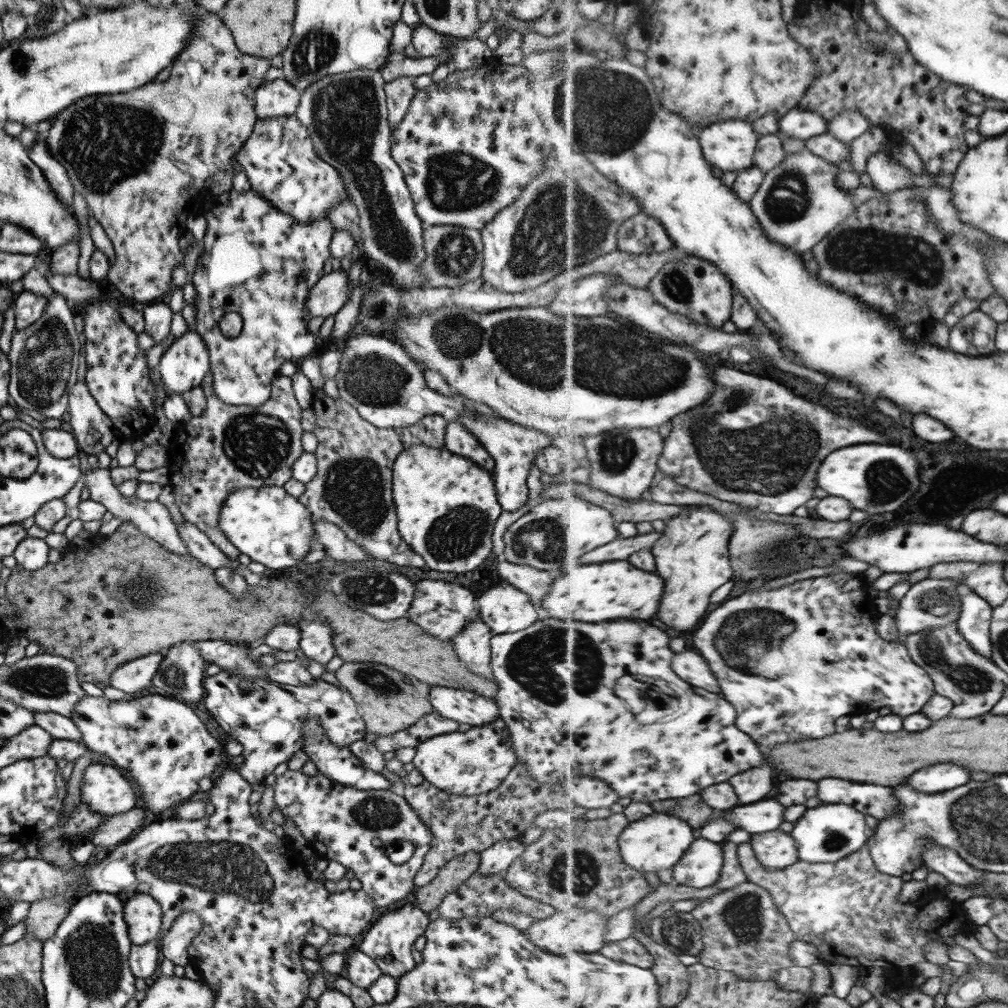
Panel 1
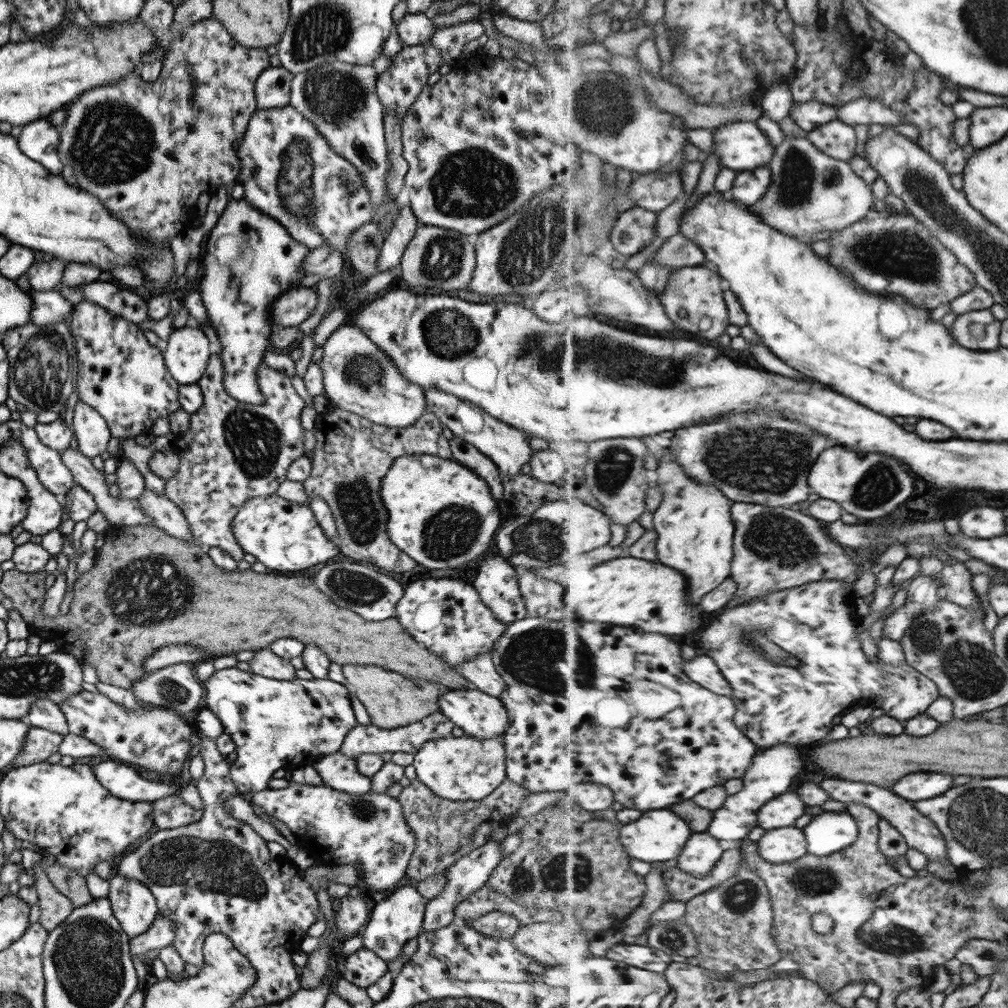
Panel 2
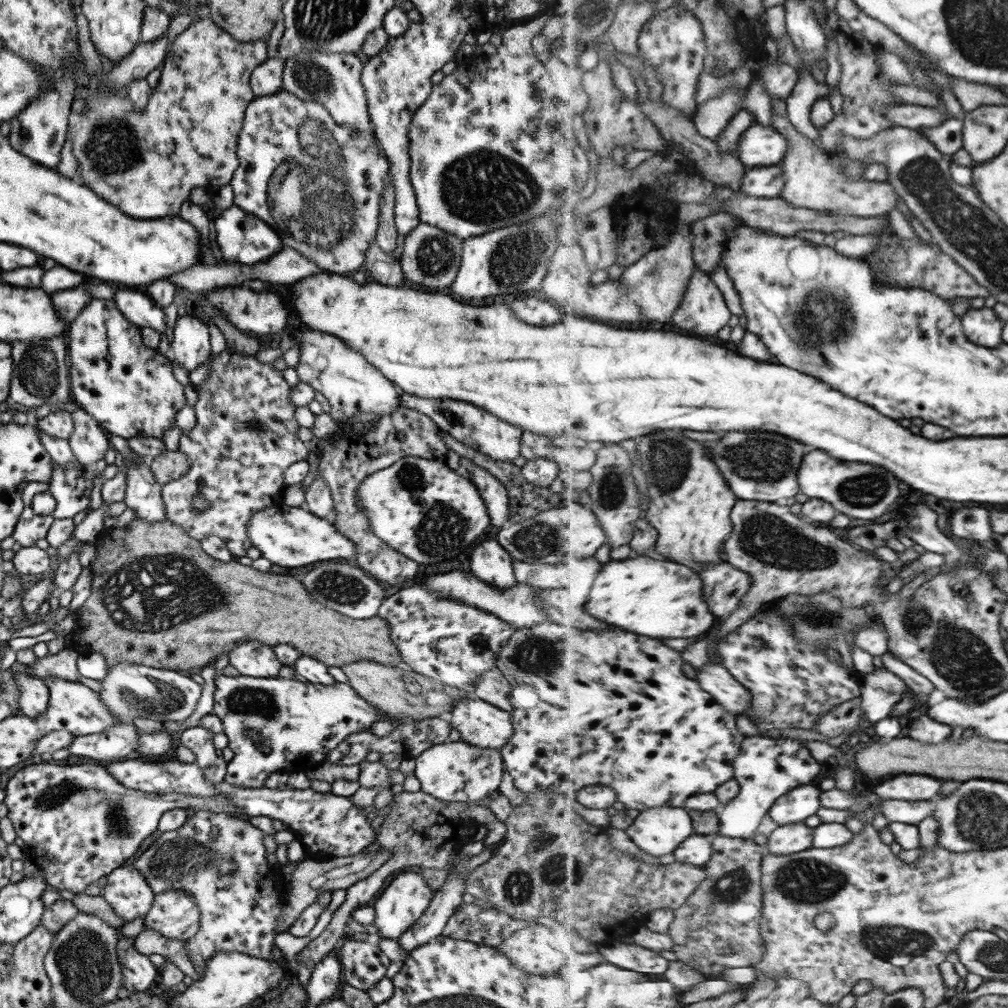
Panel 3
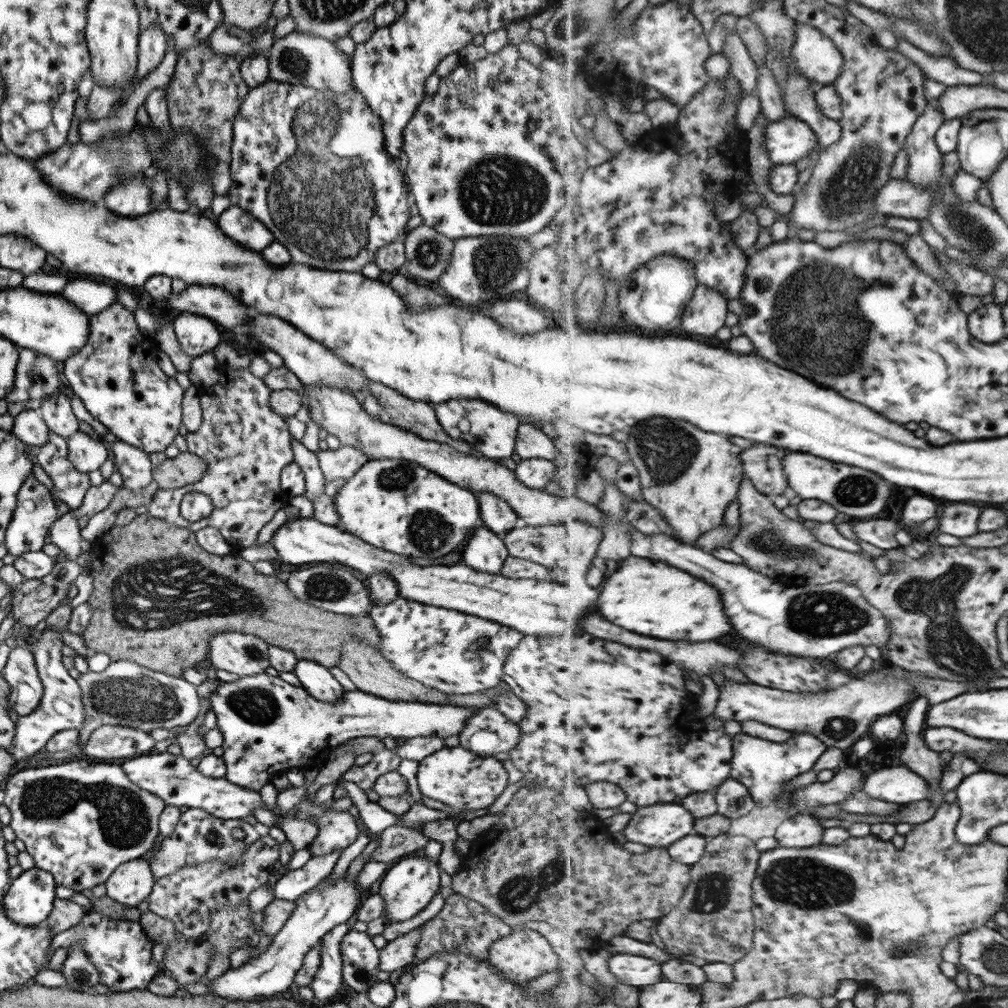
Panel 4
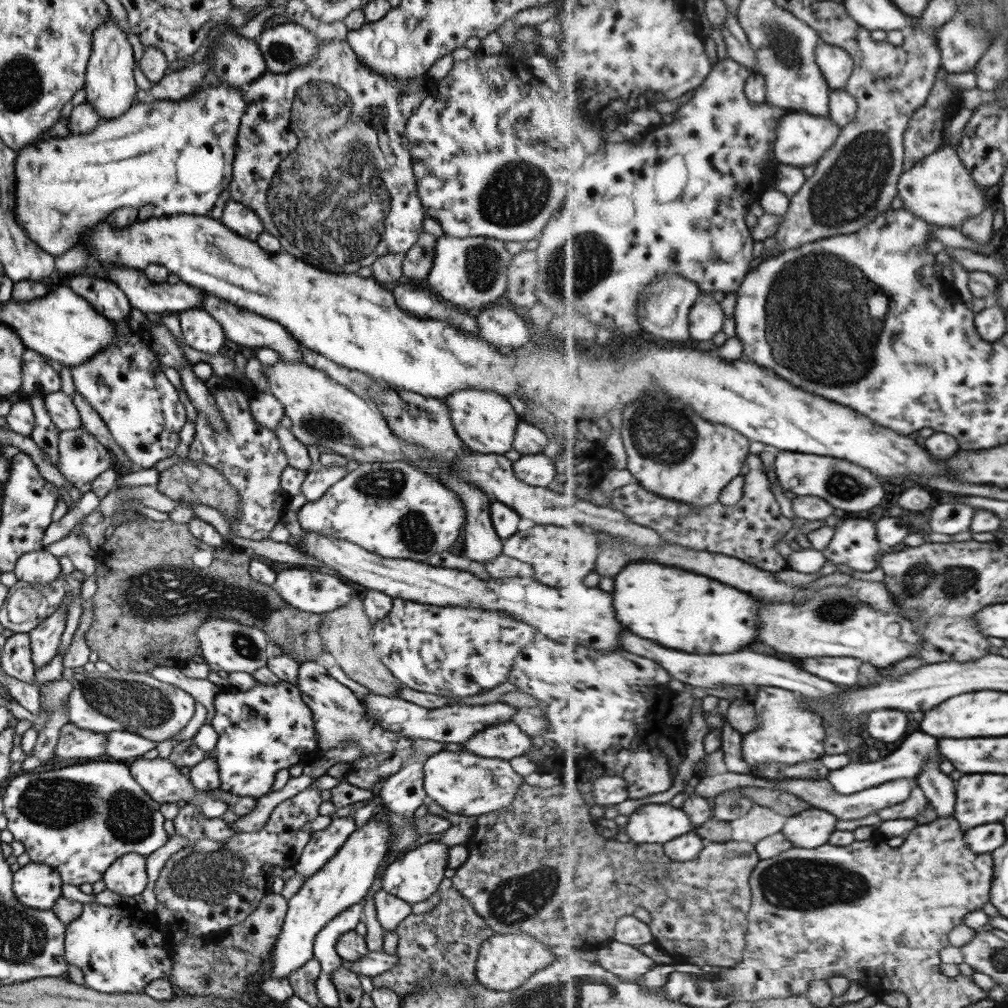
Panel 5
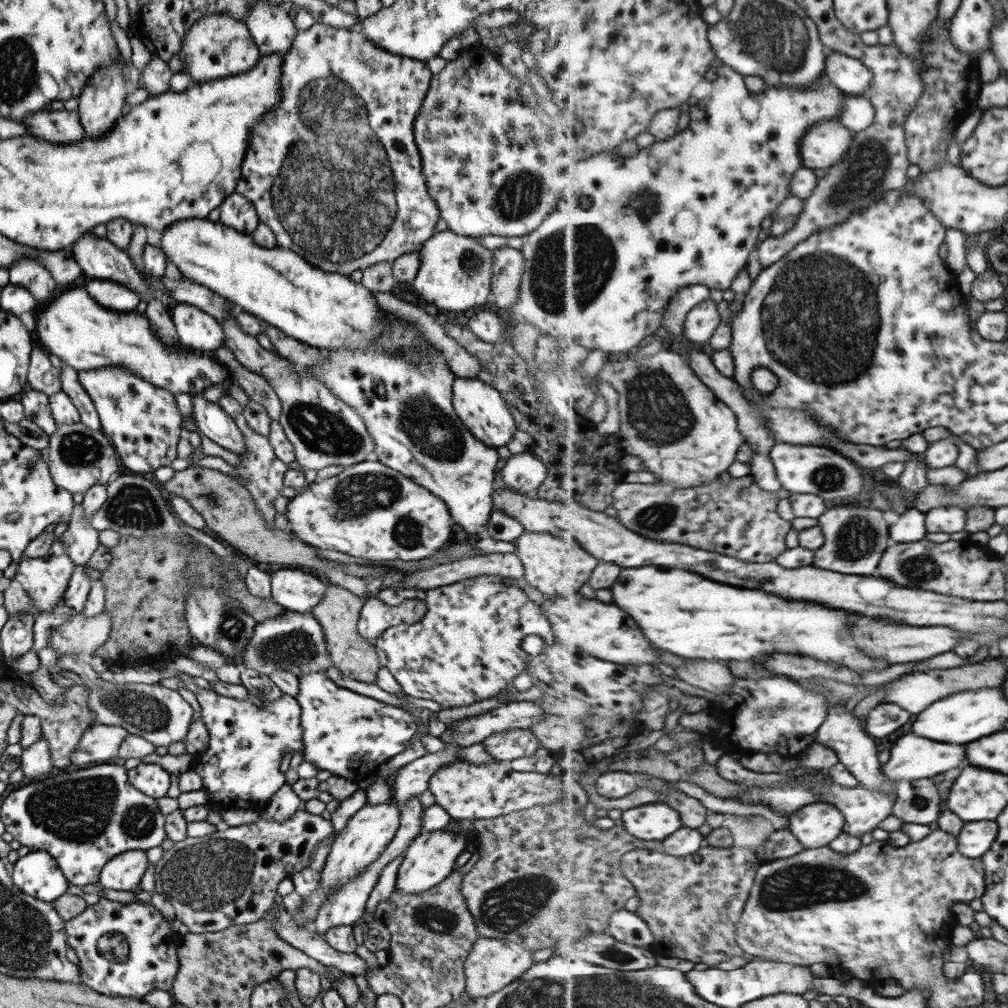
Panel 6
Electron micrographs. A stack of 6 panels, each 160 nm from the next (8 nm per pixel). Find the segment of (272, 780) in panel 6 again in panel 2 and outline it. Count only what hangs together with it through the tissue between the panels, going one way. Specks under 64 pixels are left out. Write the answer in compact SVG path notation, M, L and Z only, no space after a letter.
M234 666L215 670L203 686L205 708L215 714L223 733L233 741L236 758L229 764L229 778L241 795L267 789L273 772L289 762L297 769L311 764L315 754L325 756L338 752L344 734L357 724L345 686L325 678L277 680L241 671Z

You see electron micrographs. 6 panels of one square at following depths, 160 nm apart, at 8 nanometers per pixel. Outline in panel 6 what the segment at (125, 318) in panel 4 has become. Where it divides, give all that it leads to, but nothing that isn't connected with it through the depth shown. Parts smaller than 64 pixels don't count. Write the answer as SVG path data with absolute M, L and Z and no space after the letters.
M121 367L79 371L76 377L92 400L100 430L114 446L125 468L140 475L169 467L176 457L176 444L182 428L182 417L173 394L137 378Z

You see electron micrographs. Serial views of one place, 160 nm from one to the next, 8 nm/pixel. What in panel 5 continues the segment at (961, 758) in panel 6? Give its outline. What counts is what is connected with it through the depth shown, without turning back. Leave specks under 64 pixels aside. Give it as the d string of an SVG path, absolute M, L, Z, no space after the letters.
M915 732L911 736L907 736L901 744L899 750L895 750L893 754L889 754L887 758L880 758L878 761L861 761L849 762L848 765L840 769L829 771L828 779L832 782L832 786L837 791L843 794L855 794L861 792L866 788L873 788L884 782L891 782L892 780L899 780L900 778L917 779L923 772L923 769L928 766L931 760L939 760L939 740L925 734L925 732Z

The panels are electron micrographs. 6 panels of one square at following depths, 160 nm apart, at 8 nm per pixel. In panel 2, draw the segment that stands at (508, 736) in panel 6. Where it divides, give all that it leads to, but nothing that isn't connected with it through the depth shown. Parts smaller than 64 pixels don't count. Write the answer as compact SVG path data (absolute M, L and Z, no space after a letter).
M477 689L448 690L439 697L439 713L464 734L473 738L501 738L508 725L507 714L498 698Z

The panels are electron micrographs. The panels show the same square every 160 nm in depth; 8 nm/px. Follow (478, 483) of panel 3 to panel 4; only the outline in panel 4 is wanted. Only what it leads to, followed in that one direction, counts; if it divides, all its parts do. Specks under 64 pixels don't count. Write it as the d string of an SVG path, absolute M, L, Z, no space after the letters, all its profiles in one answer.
M485 491L478 493L478 511L483 526L494 533L506 533L514 528L517 516L502 498Z

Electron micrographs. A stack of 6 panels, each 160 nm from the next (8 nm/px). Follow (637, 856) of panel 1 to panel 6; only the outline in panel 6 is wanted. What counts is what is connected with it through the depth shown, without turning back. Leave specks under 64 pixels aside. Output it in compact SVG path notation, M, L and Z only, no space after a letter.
M665 802L648 803L627 809L621 819L633 836L652 844L664 841L684 826L680 811Z

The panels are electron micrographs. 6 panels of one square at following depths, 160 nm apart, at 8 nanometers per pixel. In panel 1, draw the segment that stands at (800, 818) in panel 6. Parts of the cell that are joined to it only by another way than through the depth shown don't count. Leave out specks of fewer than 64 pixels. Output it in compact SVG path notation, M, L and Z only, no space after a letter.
M772 830L752 834L751 848L755 856L770 869L787 869L800 861L797 841L791 832Z

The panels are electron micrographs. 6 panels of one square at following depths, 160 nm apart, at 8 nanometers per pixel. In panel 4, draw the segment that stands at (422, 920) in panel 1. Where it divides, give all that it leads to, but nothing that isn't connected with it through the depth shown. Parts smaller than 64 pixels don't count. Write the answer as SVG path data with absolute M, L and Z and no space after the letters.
M422 853L405 856L390 864L383 873L378 888L378 895L384 902L382 915L391 920L403 922L403 920L409 920L411 916L421 912L425 905L429 904L431 897L440 889L439 869L437 862L423 856Z

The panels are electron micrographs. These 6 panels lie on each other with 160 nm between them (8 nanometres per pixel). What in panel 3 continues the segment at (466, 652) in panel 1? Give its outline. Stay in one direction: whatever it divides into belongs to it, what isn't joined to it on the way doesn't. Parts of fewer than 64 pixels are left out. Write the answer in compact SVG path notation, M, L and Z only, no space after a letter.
M487 670L474 682L474 693L477 699L483 700L492 706L499 708L507 713L511 713L508 695L512 688L507 679L499 674L498 670Z

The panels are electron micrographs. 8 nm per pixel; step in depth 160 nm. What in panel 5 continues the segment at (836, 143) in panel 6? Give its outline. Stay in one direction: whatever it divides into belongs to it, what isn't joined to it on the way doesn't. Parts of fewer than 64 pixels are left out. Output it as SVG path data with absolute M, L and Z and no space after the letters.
M807 113L786 114L777 125L777 140L775 142L775 156L780 164L795 167L818 165L821 158L828 153L840 138L842 128L836 125L830 118L813 116Z

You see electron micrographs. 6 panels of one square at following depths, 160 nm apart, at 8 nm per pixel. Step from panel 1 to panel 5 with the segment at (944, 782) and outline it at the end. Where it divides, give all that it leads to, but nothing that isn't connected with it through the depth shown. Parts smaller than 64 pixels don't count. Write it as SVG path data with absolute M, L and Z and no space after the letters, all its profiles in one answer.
M900 778L899 780L892 780L891 782L884 782L874 786L873 788L866 788L861 792L855 794L843 794L832 786L829 779L781 779L778 781L778 788L791 794L796 794L799 798L806 800L812 806L828 810L831 814L836 814L838 819L843 820L861 820L867 818L871 814L878 814L880 810L884 810L889 806L905 802L912 793L915 784L910 781L911 778Z

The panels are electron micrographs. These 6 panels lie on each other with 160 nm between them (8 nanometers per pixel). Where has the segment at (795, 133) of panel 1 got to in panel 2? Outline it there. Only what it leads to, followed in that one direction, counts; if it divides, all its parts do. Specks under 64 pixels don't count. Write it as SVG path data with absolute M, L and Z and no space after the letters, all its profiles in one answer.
M817 101L795 104L790 118L803 131L810 133L829 122L835 121L837 119L837 109L837 106L833 108L833 105Z

